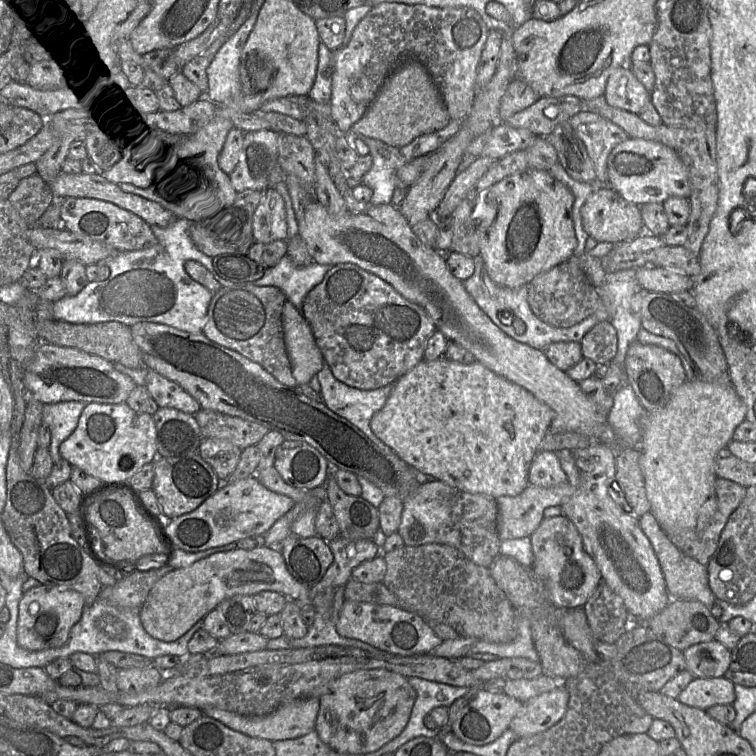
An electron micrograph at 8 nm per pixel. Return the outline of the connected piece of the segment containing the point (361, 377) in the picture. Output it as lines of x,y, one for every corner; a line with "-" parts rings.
352,263
330,267
323,280
305,297
301,313
309,323
326,364
339,381
360,390
374,390
394,384
424,360
429,338
437,330
427,312
407,300
393,286

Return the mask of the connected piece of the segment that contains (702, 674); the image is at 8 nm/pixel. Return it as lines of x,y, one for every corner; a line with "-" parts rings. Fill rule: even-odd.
716,639
692,645
683,652
686,670
695,678
723,677
731,661
730,650

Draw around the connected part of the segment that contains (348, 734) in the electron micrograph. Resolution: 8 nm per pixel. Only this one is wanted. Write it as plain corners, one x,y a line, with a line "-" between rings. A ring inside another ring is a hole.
384,668
355,670
337,678
331,690
319,698
314,730
338,753
365,755
378,750
402,732
416,696
407,677
400,673

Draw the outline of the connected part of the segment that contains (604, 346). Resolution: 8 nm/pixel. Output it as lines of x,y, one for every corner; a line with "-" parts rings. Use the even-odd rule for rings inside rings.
609,319
597,323
580,341
583,357
596,364
609,364
618,349
618,336

